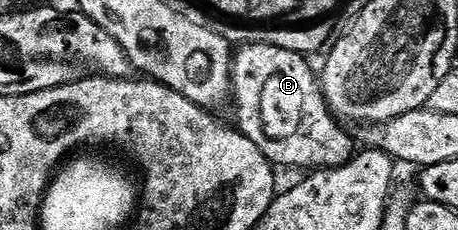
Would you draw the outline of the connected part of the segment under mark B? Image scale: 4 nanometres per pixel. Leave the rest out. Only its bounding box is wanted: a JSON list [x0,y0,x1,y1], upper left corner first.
[231,42,355,170]

